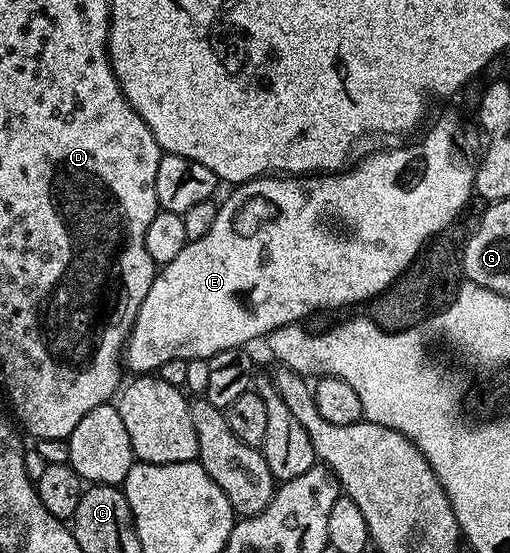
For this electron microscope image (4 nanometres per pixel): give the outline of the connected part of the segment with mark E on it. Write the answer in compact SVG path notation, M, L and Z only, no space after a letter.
M445 115L425 135L421 143L421 151L377 151L366 157L362 163L353 168L342 169L336 173L314 173L296 177L282 177L277 173L262 175L259 179L249 179L240 184L226 200L220 201L215 225L203 237L190 239L183 253L175 257L175 261L164 264L154 274L151 289L147 289L147 297L143 297L143 305L139 305L139 313L135 317L135 325L129 334L129 341L123 352L123 363L133 373L153 373L167 361L184 359L207 361L215 353L223 353L223 349L235 349L249 345L252 339L267 337L275 329L288 323L301 323L308 315L316 311L329 311L332 307L349 307L352 303L365 303L377 298L382 291L389 288L398 277L413 263L417 254L437 235L465 206L469 198L474 198L473 182L477 176L478 156L473 155L473 143L469 140L469 131L453 115Z

